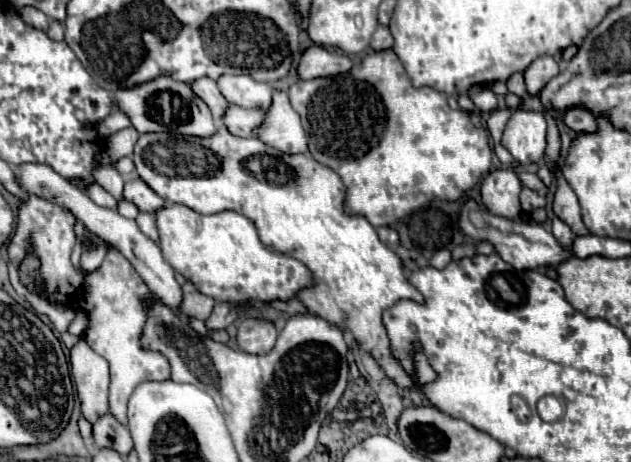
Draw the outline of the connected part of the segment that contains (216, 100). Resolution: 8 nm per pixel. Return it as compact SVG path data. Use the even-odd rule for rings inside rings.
M199 78L199 80L193 80L189 86L191 86L193 94L199 96L209 106L211 114L215 116L215 122L219 122L223 118L227 100L221 96L215 80L211 80L211 78Z

